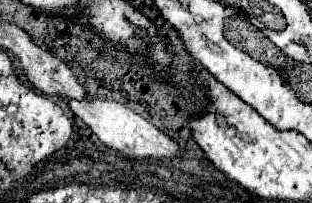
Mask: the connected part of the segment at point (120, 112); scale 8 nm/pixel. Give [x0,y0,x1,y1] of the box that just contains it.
[69,98,181,160]

